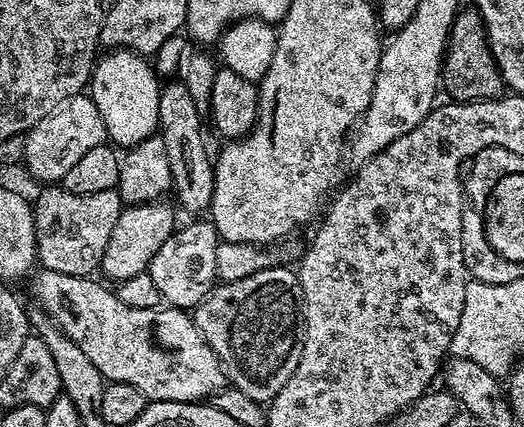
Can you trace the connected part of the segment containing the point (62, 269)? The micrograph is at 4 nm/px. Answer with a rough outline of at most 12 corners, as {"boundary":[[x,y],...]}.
{"boundary":[[47,185],[33,199],[46,270],[90,276],[125,206],[118,190]]}

